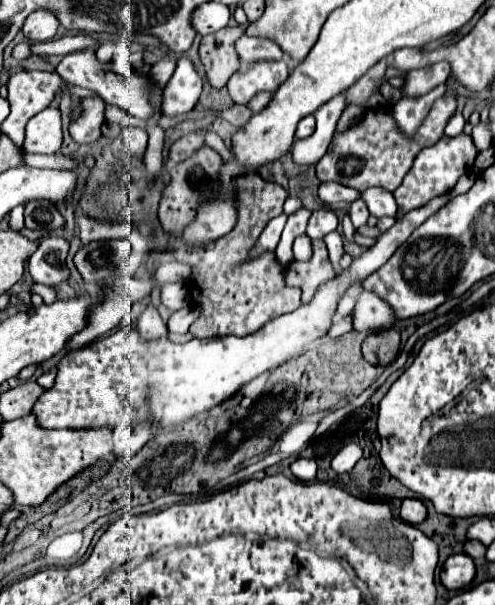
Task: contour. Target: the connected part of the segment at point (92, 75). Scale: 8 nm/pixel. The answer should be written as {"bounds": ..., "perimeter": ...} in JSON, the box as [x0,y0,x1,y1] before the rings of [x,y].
{"bounds":[57,49,153,121],"perimeter":[[[83,49],[83,51],[75,51],[75,53],[69,53],[61,59],[61,63],[57,65],[57,73],[67,81],[67,83],[73,83],[73,85],[79,85],[79,87],[85,87],[93,93],[97,93],[107,105],[115,105],[123,111],[127,111],[129,115],[137,117],[137,119],[143,119],[147,121],[151,115],[153,115],[153,109],[149,105],[149,99],[147,99],[147,77],[131,77],[131,79],[125,79],[125,77],[119,77],[111,71],[105,69],[103,63],[97,61],[95,57],[95,51],[93,49]]]}

